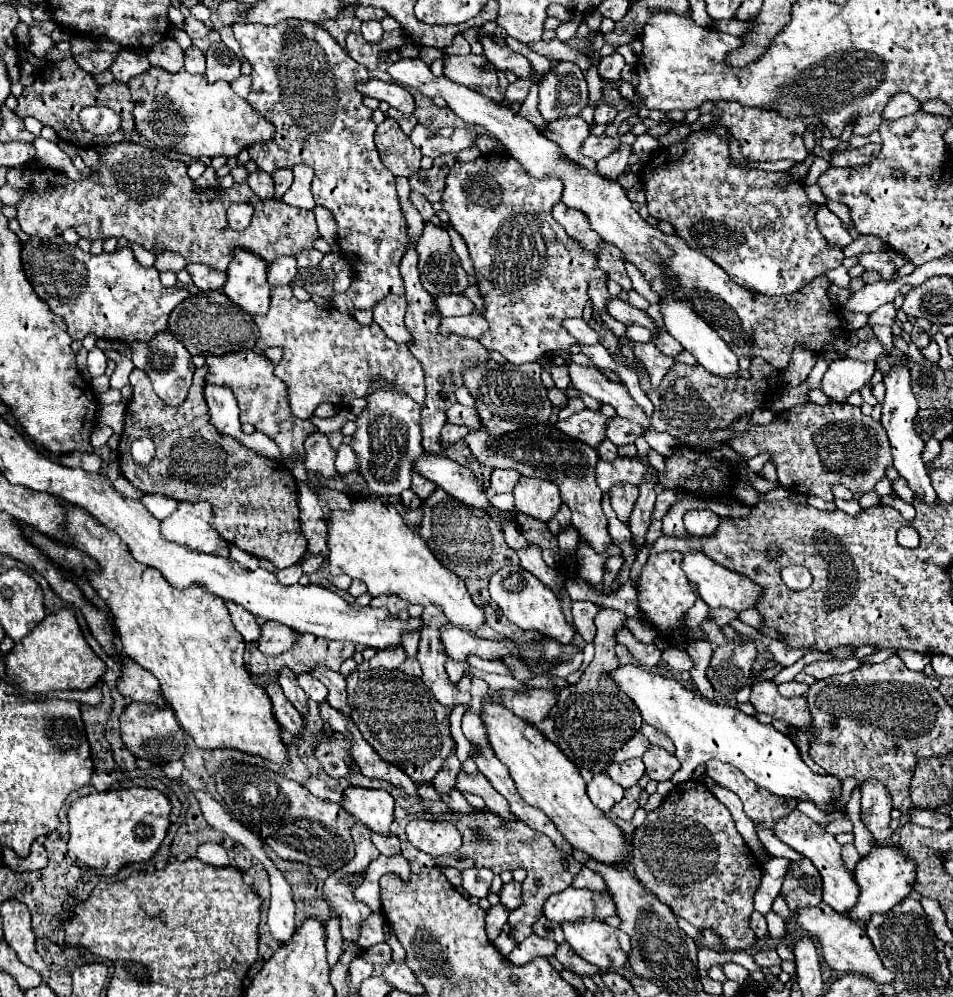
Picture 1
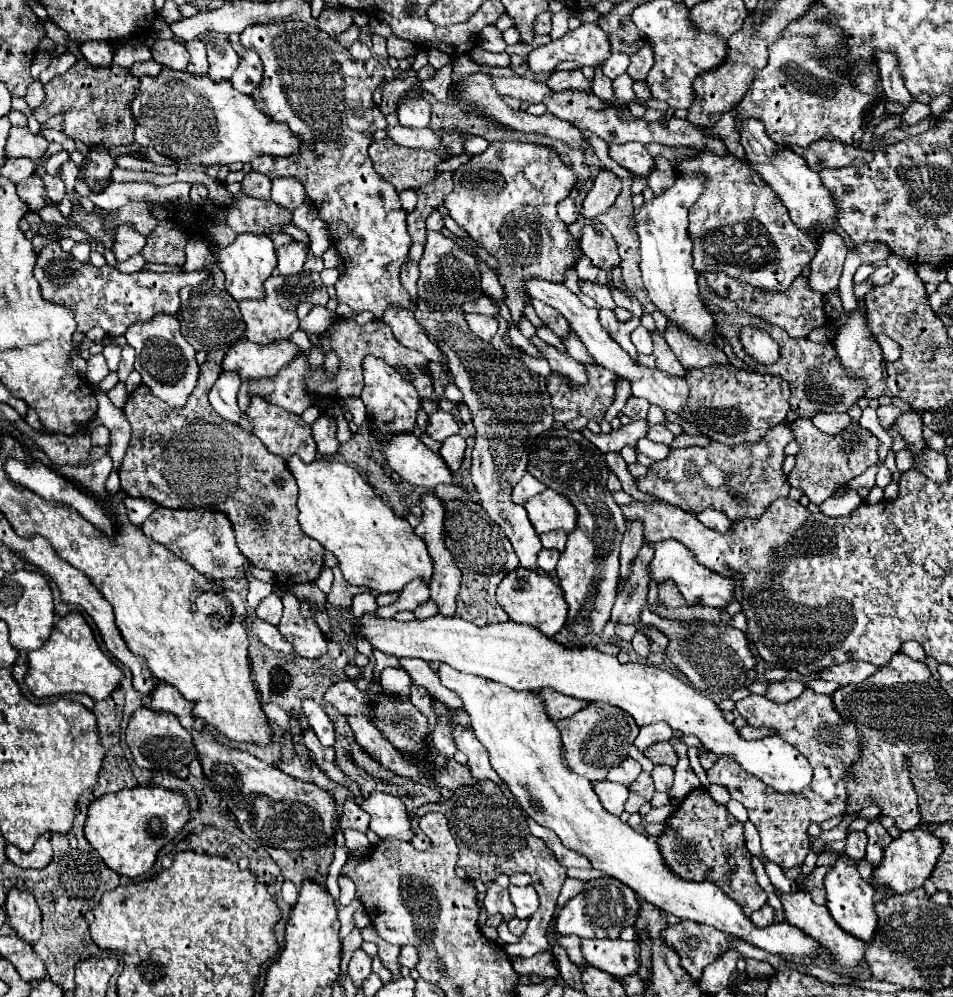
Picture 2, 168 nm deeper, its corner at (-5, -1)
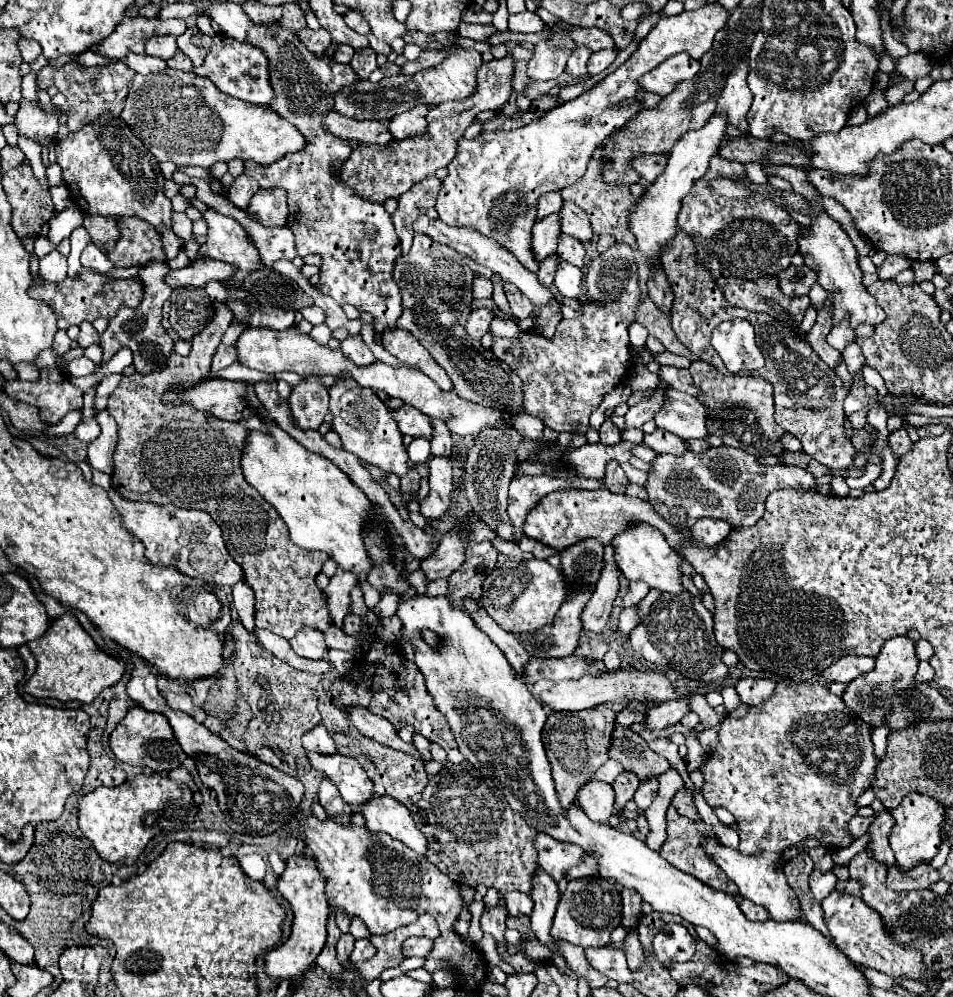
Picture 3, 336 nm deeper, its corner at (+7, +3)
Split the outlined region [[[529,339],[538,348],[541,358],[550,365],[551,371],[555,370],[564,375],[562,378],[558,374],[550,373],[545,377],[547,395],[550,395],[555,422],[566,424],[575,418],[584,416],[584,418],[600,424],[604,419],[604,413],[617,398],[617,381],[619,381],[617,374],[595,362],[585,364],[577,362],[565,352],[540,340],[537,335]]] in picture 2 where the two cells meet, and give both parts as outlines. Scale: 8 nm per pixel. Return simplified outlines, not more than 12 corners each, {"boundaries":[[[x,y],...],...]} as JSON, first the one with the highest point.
{"boundaries":[[[529,339],[541,358],[574,383],[586,383],[583,363],[540,340]],[[585,363],[585,384],[545,377],[555,422],[600,424],[617,398],[617,374]]]}

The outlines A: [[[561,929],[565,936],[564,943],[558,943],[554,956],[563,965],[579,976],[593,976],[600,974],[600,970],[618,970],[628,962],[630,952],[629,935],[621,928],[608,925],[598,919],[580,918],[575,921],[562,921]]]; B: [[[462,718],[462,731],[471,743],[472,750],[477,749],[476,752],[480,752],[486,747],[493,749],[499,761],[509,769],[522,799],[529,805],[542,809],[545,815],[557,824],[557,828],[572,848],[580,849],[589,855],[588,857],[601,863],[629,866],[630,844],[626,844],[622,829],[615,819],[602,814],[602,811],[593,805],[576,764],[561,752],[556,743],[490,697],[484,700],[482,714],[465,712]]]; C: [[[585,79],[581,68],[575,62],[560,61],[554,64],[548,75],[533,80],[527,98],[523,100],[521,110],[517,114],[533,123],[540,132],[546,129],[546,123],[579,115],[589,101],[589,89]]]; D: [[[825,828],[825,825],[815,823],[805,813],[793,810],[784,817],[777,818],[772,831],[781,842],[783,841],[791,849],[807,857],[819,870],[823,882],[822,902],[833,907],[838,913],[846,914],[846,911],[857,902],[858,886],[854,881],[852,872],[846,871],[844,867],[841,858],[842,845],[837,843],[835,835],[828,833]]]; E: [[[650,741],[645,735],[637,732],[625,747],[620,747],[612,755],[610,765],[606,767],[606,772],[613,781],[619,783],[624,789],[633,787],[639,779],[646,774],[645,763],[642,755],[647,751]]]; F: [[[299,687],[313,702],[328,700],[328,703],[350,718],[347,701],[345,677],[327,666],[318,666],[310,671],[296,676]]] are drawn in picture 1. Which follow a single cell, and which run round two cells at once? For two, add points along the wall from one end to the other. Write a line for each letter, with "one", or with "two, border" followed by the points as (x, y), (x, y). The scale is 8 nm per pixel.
A: two, border (564, 942), (586, 961), (600, 969)
B: two, border (482, 714), (481, 717), (486, 727), (486, 735), (490, 746)
C: two, border (539, 80), (537, 108), (540, 116), (546, 122)
D: one
E: two, border (641, 758), (628, 758), (621, 762), (611, 761)
F: two, border (310, 674), (326, 688), (327, 699)

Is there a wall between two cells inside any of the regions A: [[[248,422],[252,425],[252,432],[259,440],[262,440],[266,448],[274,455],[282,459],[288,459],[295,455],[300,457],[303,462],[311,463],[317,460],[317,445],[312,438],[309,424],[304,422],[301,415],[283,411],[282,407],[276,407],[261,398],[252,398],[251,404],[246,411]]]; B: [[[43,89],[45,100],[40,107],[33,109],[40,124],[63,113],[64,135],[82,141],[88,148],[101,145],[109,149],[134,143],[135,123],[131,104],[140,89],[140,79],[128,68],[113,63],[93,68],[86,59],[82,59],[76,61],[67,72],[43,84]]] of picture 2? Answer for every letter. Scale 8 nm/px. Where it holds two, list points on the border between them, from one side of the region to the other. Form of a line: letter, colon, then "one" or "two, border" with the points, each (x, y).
A: one
B: one

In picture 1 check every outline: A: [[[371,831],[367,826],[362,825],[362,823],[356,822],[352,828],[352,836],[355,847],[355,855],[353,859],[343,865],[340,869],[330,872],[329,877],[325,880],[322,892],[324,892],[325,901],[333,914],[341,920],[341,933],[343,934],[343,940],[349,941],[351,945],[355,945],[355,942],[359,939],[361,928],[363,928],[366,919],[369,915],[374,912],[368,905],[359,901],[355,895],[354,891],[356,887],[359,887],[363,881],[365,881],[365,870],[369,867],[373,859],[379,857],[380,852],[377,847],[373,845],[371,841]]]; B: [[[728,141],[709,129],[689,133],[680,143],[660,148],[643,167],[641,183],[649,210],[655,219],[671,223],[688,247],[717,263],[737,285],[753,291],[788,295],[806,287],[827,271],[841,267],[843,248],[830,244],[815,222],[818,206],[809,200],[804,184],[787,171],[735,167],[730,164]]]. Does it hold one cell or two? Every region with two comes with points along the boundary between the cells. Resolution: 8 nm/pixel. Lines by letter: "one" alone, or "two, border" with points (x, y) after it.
A: one
B: one

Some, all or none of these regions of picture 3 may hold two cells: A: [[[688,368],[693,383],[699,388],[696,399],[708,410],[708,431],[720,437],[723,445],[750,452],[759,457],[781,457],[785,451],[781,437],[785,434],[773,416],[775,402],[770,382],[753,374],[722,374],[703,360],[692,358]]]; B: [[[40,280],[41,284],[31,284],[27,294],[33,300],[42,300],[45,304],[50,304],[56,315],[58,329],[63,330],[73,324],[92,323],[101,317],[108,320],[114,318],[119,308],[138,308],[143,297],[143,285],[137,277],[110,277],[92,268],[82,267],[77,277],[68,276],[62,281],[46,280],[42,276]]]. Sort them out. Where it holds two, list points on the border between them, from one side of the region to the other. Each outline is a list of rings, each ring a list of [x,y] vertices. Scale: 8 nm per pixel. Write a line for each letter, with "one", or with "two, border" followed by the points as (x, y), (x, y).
A: one
B: one

